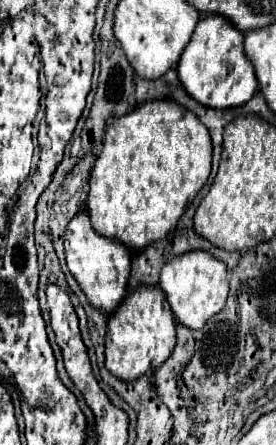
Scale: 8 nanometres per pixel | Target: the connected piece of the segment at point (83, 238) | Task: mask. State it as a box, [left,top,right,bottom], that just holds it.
[64,212,130,314]

